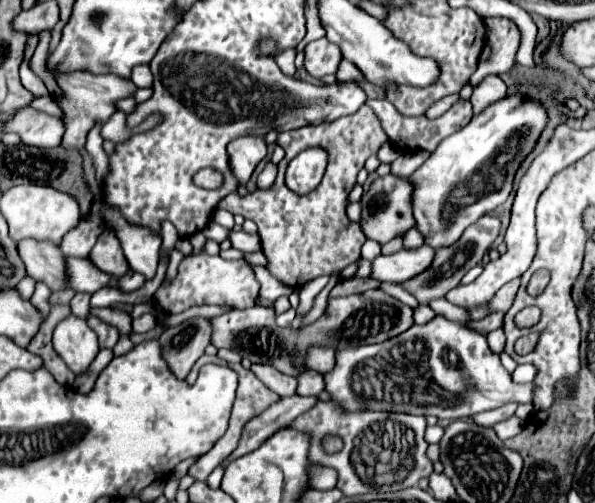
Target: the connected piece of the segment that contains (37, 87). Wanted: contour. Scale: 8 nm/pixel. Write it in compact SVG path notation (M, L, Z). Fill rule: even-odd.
M24 60L24 64L20 66L20 80L34 96L48 96L44 82L30 70L30 60Z

